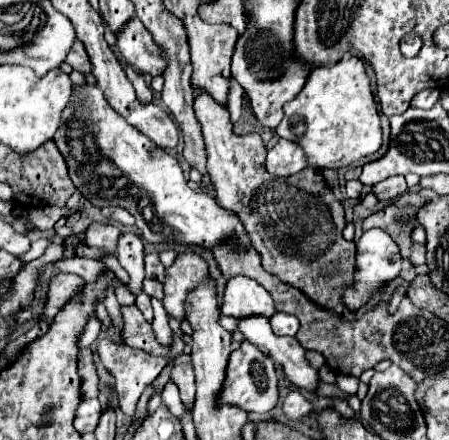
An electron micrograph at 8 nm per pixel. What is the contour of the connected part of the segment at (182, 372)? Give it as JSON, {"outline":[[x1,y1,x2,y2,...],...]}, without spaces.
{"outline":[[188,364,188,366,176,366,176,368,172,370,170,378,176,382,184,406,186,406,186,408,194,408,196,380,194,380,194,372,192,372,192,364]]}

